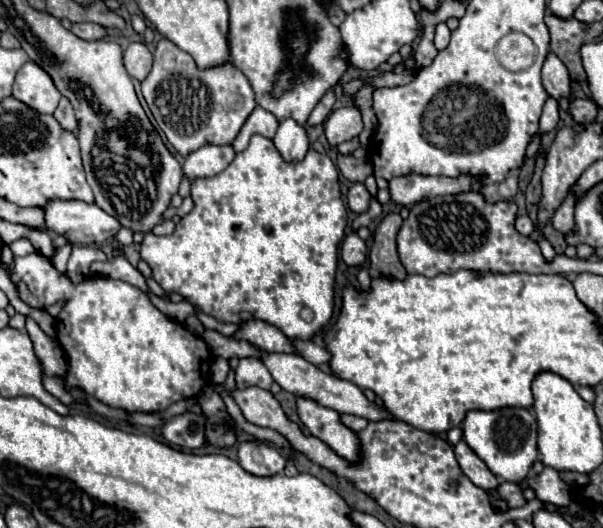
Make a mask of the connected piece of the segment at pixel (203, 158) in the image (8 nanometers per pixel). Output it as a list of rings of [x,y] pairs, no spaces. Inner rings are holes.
[[[202,146],[196,152],[186,156],[186,162],[182,166],[184,178],[180,182],[180,196],[190,196],[190,186],[198,178],[212,178],[220,174],[232,160],[234,160],[232,146]]]

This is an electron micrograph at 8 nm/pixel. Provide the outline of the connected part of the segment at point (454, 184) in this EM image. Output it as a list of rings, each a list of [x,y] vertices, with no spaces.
[[[398,176],[390,182],[390,198],[398,206],[412,206],[420,200],[444,194],[458,194],[468,190],[478,190],[476,178],[460,176],[460,178],[436,178],[436,176]]]

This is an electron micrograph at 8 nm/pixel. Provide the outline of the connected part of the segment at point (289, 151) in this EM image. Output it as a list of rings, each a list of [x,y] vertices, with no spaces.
[[[284,120],[278,126],[278,132],[274,136],[274,146],[280,152],[284,162],[300,162],[308,154],[308,136],[302,126],[298,126],[294,120]]]

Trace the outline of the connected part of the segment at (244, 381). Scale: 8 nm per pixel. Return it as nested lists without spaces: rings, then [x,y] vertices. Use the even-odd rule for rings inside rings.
[[[240,358],[236,366],[236,386],[246,388],[246,386],[260,386],[264,390],[270,390],[272,386],[272,376],[268,368],[264,368],[262,360],[256,358]]]

